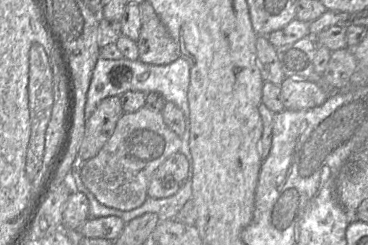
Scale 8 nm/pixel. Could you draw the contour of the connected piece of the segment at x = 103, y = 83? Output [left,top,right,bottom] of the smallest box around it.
[85,57,192,162]

